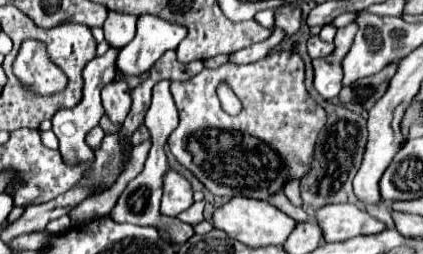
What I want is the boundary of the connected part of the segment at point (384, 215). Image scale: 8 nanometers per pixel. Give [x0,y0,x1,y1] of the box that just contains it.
[366,199,394,229]

